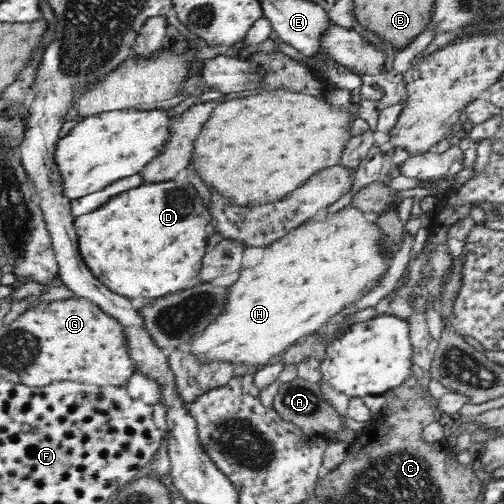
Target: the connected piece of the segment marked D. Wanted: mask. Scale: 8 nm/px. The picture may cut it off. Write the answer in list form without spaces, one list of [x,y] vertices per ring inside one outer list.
[[[178,176],[172,182],[144,184],[118,196],[110,198],[104,206],[90,214],[76,218],[76,230],[80,238],[80,250],[90,266],[90,270],[106,282],[110,290],[126,298],[162,298],[166,294],[184,290],[200,274],[202,258],[206,254],[208,220],[204,218],[204,200],[198,196],[196,188]]]

